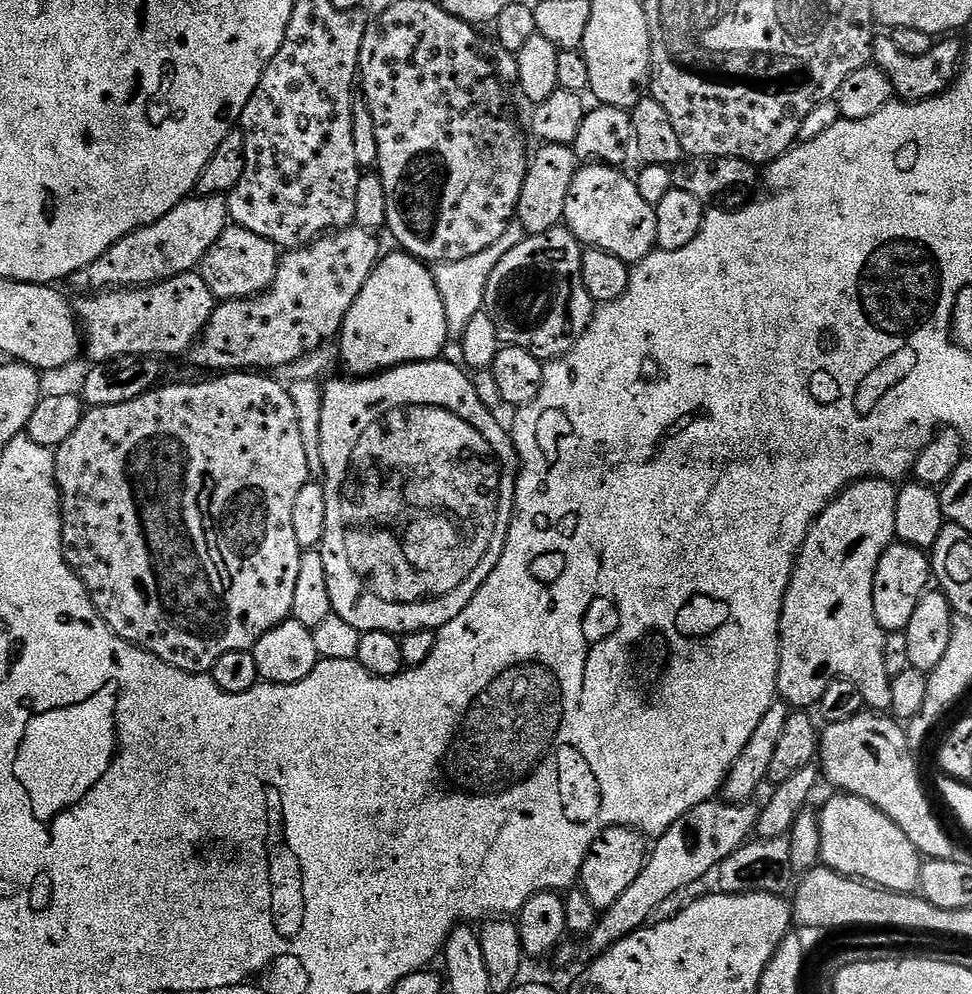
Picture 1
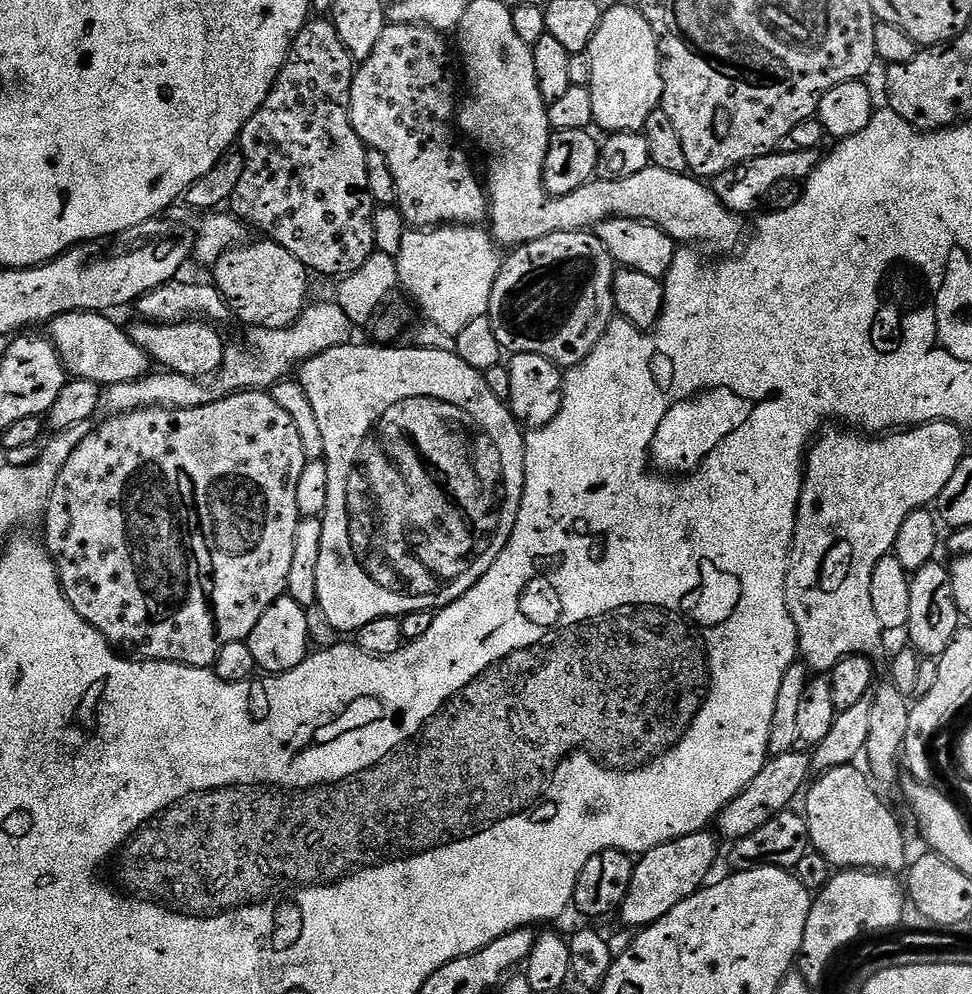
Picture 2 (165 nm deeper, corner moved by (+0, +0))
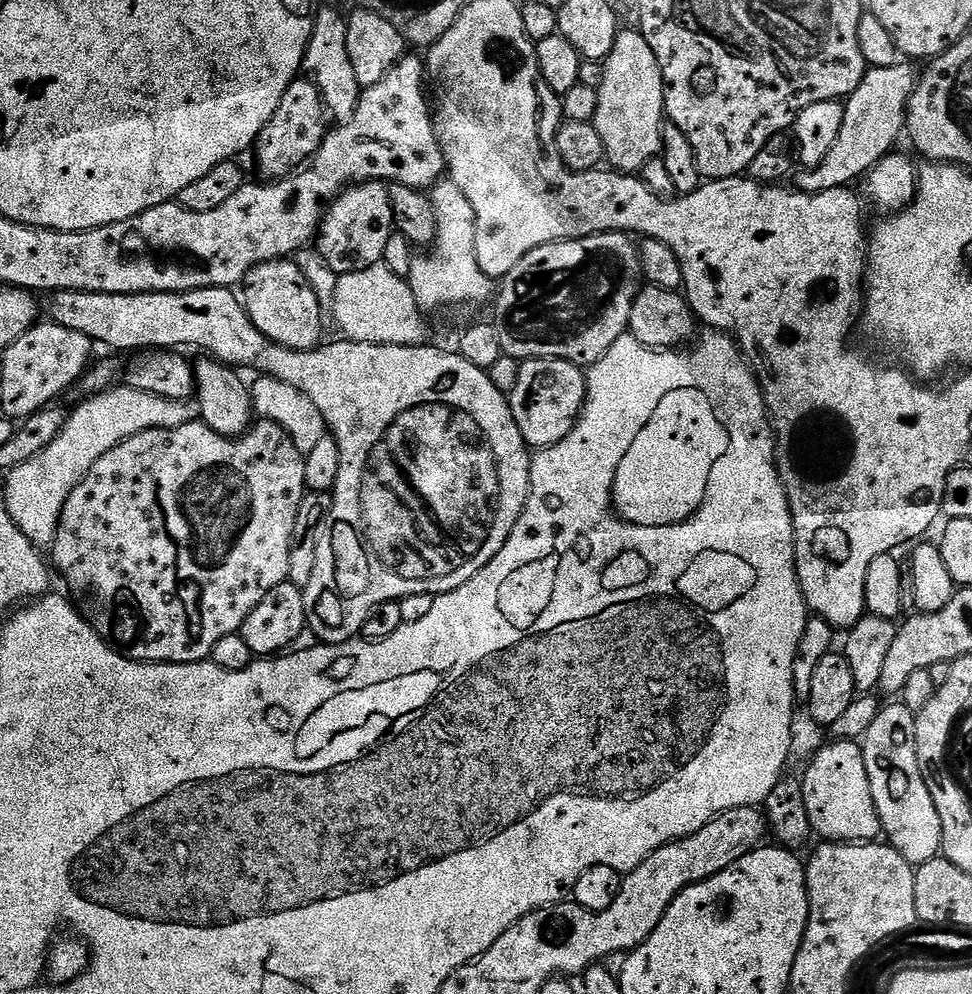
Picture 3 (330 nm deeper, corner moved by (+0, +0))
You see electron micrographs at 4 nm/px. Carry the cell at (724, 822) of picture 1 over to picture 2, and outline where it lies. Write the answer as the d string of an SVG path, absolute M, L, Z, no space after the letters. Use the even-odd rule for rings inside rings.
M797 750L771 757L762 766L758 778L754 778L754 782L750 782L750 786L746 786L746 790L742 790L738 798L734 798L721 810L714 821L715 831L725 841L728 839L728 842L746 838L746 834L754 834L754 830L766 826L770 818L774 818L780 812L787 812L793 807L792 799L796 795L799 797L805 791L812 775L812 757L807 751Z

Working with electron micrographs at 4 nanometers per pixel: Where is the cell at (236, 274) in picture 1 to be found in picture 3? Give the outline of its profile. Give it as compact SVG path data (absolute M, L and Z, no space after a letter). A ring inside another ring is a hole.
M295 259L271 260L252 268L242 281L242 303L250 322L266 338L290 350L310 352L321 347L324 336L324 316L314 286L306 282L306 274Z

